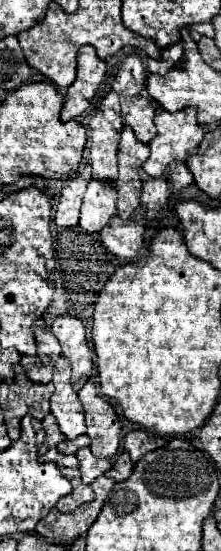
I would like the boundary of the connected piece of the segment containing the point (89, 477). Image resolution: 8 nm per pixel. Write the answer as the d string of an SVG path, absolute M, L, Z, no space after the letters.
M89 448L77 450L77 460L79 460L79 472L81 472L81 482L91 484L97 476L105 474L111 468L111 460L107 458L97 458L91 454Z

